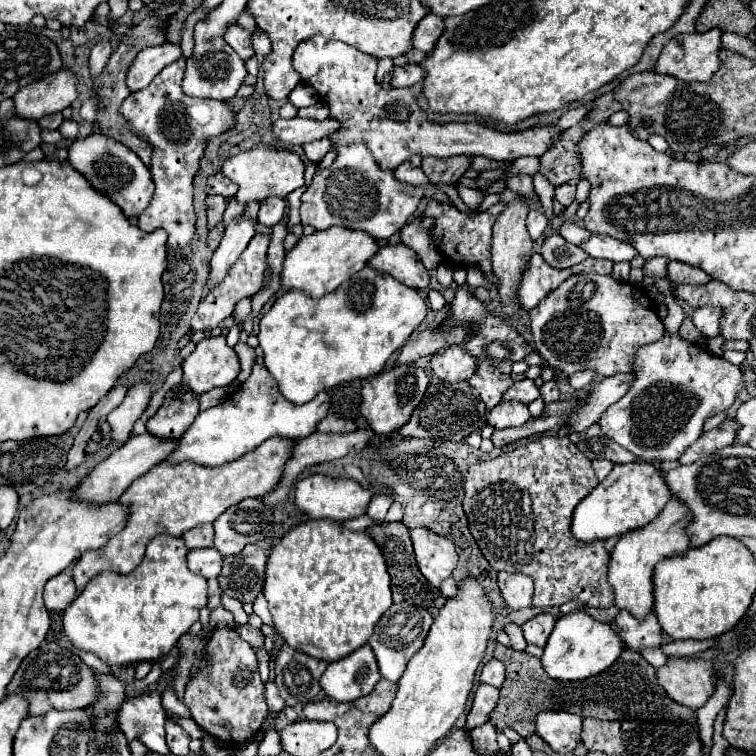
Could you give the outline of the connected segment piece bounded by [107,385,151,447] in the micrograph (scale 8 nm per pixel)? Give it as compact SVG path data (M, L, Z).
M135 385L133 389L127 391L123 403L107 415L107 423L111 423L111 437L115 447L121 447L123 441L131 437L131 429L145 411L149 399L151 399L151 385Z

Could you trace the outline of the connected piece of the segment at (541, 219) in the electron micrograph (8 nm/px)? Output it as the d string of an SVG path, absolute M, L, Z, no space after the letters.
M535 209L529 211L529 217L527 217L527 229L529 229L531 237L533 237L533 239L539 239L539 237L543 235L545 227L547 227L547 217L545 217L541 211L535 211Z

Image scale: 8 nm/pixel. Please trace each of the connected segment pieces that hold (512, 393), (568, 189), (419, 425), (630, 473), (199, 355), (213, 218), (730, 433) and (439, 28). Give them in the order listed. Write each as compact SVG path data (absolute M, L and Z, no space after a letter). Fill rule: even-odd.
M523 379L523 381L515 381L509 389L507 395L503 395L503 401L521 401L525 405L529 405L531 401L535 401L539 397L539 389L531 379Z
M567 183L567 185L561 185L555 189L555 199L563 205L563 207L569 207L573 201L575 201L575 183Z
M431 381L427 387L423 401L411 413L411 419L399 427L399 435L403 437L425 437L425 439L449 439L449 441L463 441L469 433L479 431L485 425L487 407L481 401L479 393L467 383L443 383Z
M625 463L615 465L613 471L607 475L605 481L601 481L573 511L571 521L571 533L575 539L583 543L591 543L597 539L609 539L609 537L621 537L629 531L641 529L647 523L651 523L661 509L671 499L671 491L667 483L663 481L663 475L659 469L655 469L651 463Z
M225 335L205 337L183 361L183 377L195 395L233 383L239 371L239 357L235 349L225 343Z
M209 195L207 197L207 219L209 219L209 227L215 227L221 217L223 217L223 211L227 207L227 201L219 195Z
M725 419L719 427L703 433L699 437L697 443L693 443L683 455L681 455L681 463L683 465L689 465L689 463L695 463L697 459L701 459L703 455L709 455L721 447L727 447L735 441L735 435L739 431L739 423L735 419Z
M433 13L425 15L421 21L419 21L419 27L415 29L415 35L413 35L413 43L415 43L415 49L423 51L423 53L429 53L437 39L441 37L445 29L445 19L443 17L437 17Z

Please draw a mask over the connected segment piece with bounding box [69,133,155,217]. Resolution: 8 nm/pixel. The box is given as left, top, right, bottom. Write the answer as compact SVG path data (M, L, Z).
M91 133L85 139L77 139L69 149L69 163L79 169L79 173L87 181L91 181L97 191L117 203L125 217L139 215L139 211L143 211L143 207L147 207L147 203L151 201L155 185L149 169L129 147L105 137L103 133Z

